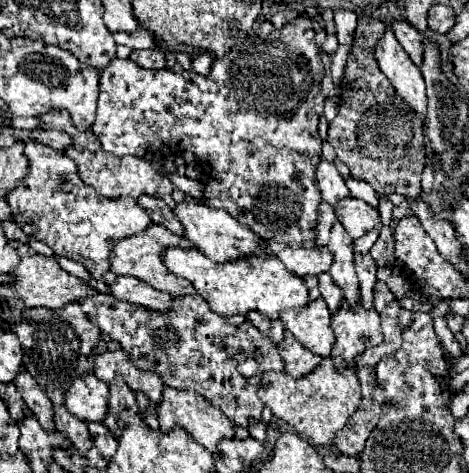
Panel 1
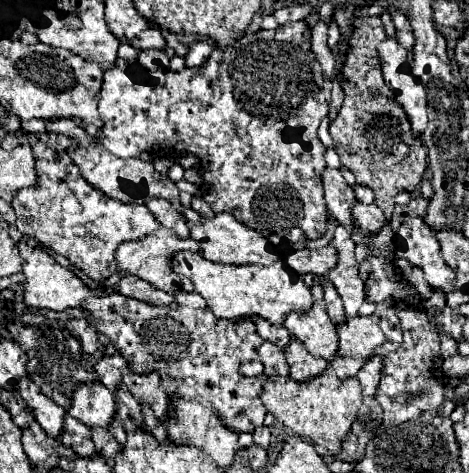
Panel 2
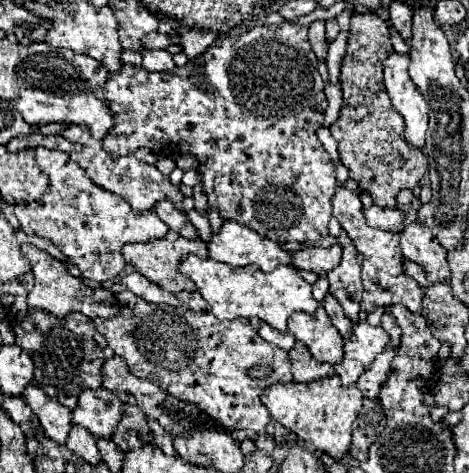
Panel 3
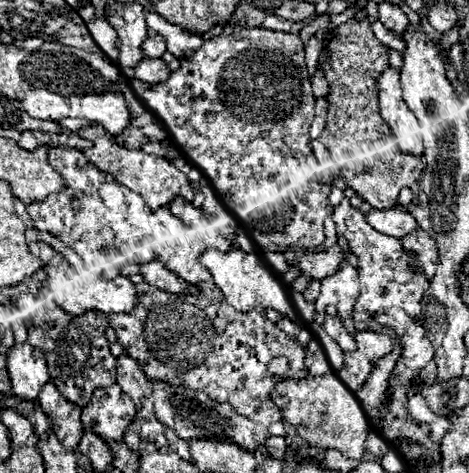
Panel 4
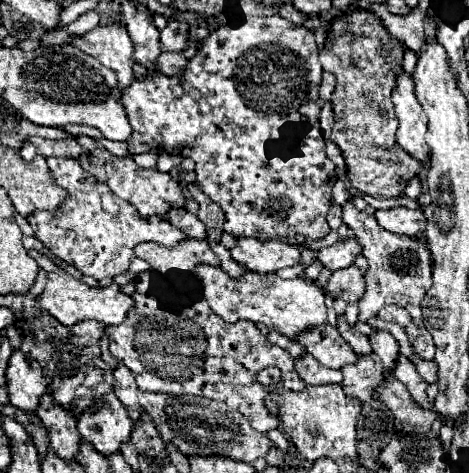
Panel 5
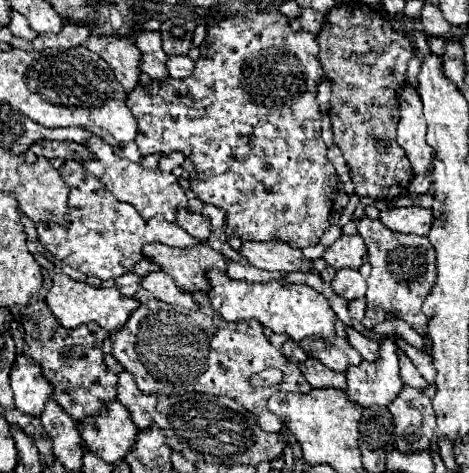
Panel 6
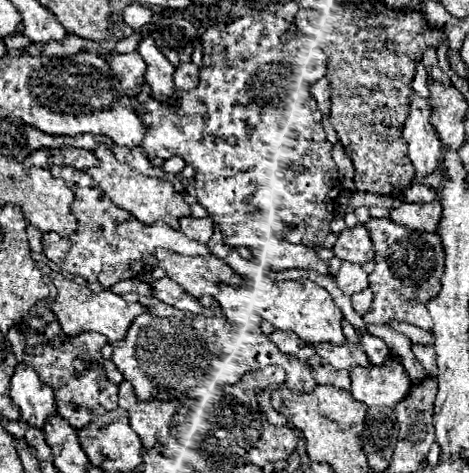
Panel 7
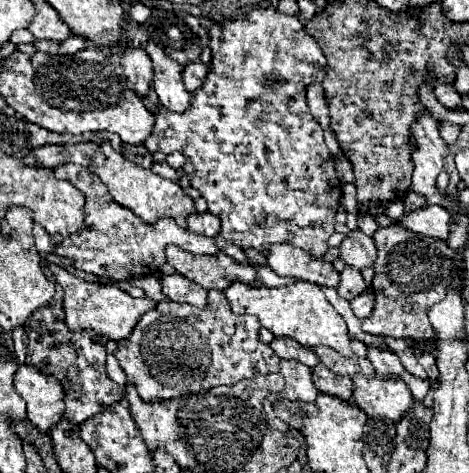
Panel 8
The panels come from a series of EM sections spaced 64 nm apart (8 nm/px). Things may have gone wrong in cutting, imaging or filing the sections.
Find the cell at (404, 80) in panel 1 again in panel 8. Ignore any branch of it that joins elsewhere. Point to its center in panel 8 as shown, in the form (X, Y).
(430, 154)

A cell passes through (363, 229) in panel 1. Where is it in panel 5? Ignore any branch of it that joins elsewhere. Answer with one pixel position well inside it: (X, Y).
(407, 222)

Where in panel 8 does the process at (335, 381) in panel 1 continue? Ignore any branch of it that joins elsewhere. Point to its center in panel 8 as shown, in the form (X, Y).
(333, 427)

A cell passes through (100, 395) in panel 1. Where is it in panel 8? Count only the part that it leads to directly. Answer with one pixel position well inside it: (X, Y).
(115, 438)

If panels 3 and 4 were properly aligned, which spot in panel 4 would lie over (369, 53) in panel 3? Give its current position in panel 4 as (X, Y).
(359, 60)

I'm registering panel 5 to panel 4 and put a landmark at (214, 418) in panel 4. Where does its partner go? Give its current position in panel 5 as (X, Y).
(206, 423)

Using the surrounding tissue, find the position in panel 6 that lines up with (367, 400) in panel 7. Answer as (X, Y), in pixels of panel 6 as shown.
(365, 405)

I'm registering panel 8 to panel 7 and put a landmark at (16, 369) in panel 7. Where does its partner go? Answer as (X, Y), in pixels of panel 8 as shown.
(18, 364)

